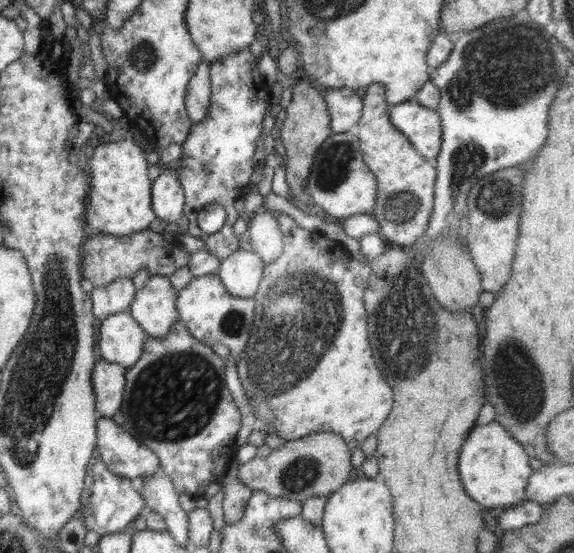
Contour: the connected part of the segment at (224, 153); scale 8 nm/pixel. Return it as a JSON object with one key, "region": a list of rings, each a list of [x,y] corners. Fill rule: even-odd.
{"region":[[[248,48],[236,52],[209,63],[211,99],[208,114],[202,122],[194,122],[190,127],[182,143],[181,168],[174,169],[185,196],[184,213],[189,219],[186,231],[193,237],[201,237],[204,250],[217,260],[226,259],[239,249],[233,224],[241,214],[233,203],[249,192],[249,179],[255,167],[255,141],[259,140],[270,99],[270,87],[257,70],[255,55]],[[208,203],[219,204],[226,211],[225,225],[215,233],[205,233],[197,223],[197,212]]]}

